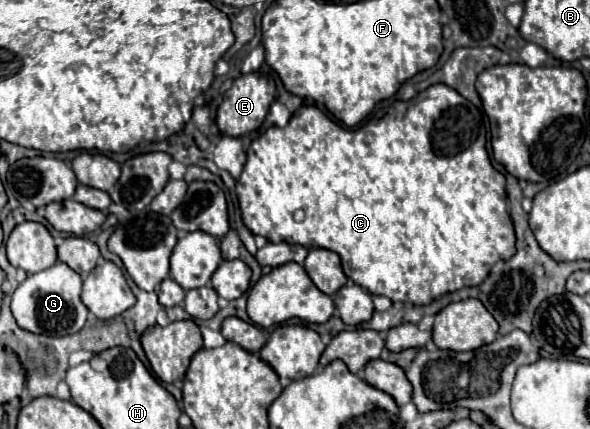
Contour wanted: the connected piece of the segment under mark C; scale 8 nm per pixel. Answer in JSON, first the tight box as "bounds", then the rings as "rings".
{"bounds":[237,83,515,305],"rings":[[[435,83],[421,91],[415,99],[405,101],[401,105],[393,105],[381,119],[369,119],[367,123],[359,125],[357,129],[341,127],[339,123],[331,121],[325,113],[317,107],[301,107],[293,113],[285,127],[269,127],[263,135],[259,135],[249,151],[247,163],[243,167],[241,177],[237,179],[237,197],[243,215],[243,223],[255,233],[267,237],[273,243],[299,243],[307,249],[323,247],[331,249],[341,257],[343,271],[349,279],[353,279],[359,287],[369,291],[371,295],[385,295],[391,301],[409,301],[413,305],[429,305],[433,299],[441,297],[443,293],[459,291],[463,287],[481,285],[481,281],[489,275],[489,269],[499,259],[509,259],[515,253],[515,231],[513,221],[507,213],[507,195],[505,195],[505,177],[493,167],[491,159],[485,149],[485,125],[483,117],[477,107],[473,107],[465,97],[461,97],[455,89],[449,89],[443,83]]]}

